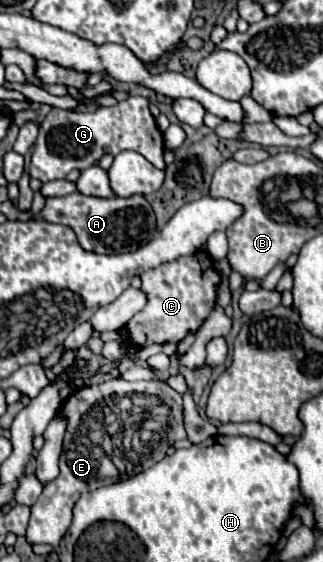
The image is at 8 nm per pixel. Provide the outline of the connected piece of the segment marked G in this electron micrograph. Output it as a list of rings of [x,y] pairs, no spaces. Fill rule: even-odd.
[[[128,97],[124,101],[118,101],[112,107],[96,107],[94,111],[74,111],[74,109],[52,109],[44,121],[40,123],[40,133],[38,139],[34,143],[32,149],[32,161],[30,161],[30,175],[40,179],[42,183],[52,181],[52,179],[64,179],[64,175],[68,175],[72,169],[86,169],[92,167],[100,161],[102,155],[110,153],[110,155],[118,155],[120,151],[138,151],[140,155],[144,155],[154,167],[158,169],[166,169],[164,163],[164,135],[160,141],[160,129],[154,121],[154,117],[148,111],[148,99],[144,97]]]

